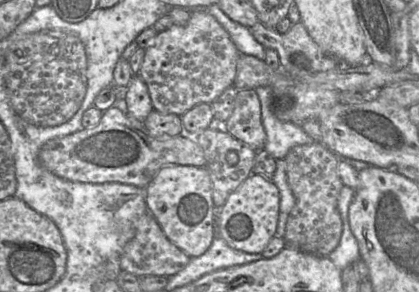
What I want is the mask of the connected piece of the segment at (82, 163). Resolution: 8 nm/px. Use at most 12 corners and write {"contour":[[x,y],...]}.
{"contour":[[117,107],[45,143],[42,167],[144,188],[169,165],[205,166],[183,133],[154,138]]}

